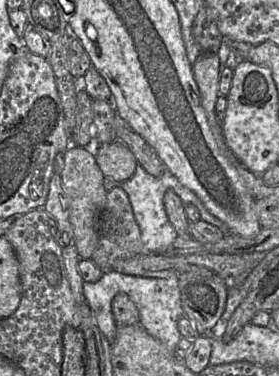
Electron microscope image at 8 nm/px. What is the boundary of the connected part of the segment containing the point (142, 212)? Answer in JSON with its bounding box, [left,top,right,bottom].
[117,163,229,254]

